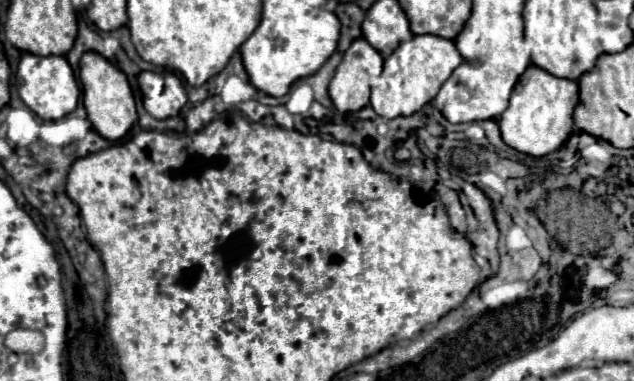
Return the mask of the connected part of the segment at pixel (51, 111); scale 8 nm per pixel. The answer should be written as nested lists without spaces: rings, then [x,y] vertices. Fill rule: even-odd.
[[[24,52],[18,64],[16,80],[18,80],[18,94],[22,102],[32,112],[36,112],[42,120],[60,120],[66,114],[76,110],[80,90],[78,90],[74,72],[64,56],[36,56],[36,54]]]

